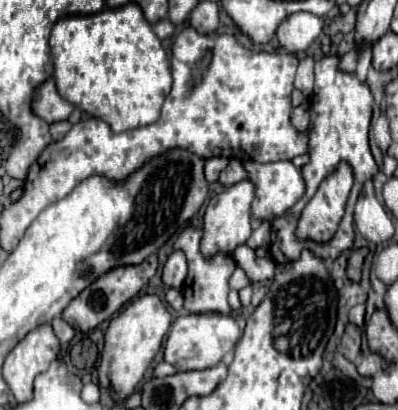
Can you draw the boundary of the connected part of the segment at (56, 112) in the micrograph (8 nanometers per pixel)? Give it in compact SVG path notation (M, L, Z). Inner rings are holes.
M50 77L36 89L36 95L32 101L32 111L38 117L42 117L46 123L56 123L56 121L68 119L68 115L74 111L74 105L60 97L60 93L56 91L54 79Z

